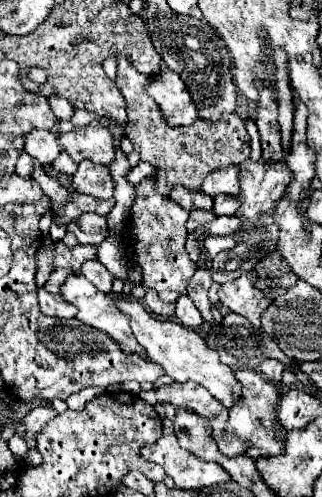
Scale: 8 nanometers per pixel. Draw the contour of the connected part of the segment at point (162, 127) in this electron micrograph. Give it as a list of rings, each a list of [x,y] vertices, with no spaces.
[[[117,55],[117,89],[123,93],[127,101],[127,125],[125,135],[133,143],[141,161],[149,161],[159,173],[155,173],[157,191],[163,197],[169,197],[171,187],[183,185],[189,191],[201,191],[201,183],[207,173],[215,169],[223,169],[229,165],[241,165],[250,155],[250,136],[245,121],[237,113],[223,113],[221,123],[213,125],[207,121],[197,121],[189,127],[169,127],[161,117],[161,109],[147,95],[145,85],[153,77],[141,75],[127,63],[123,55]]]

